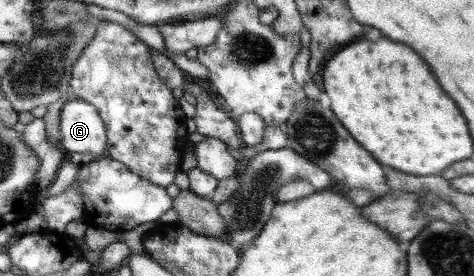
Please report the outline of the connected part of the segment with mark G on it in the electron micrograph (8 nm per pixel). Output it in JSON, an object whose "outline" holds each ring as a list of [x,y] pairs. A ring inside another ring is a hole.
{"outline":[[[73,96],[62,106],[59,114],[59,146],[66,154],[105,156],[106,127],[96,108]]]}

